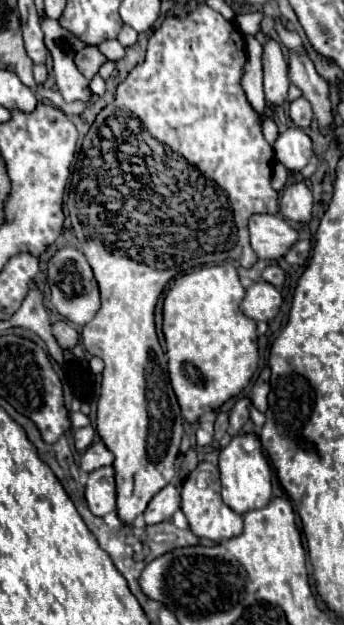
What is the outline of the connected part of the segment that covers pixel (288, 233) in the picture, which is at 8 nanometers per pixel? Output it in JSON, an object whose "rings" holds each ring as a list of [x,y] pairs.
{"rings":[[[253,215],[249,219],[251,247],[259,259],[281,259],[293,243],[299,239],[299,233],[277,215]]]}

